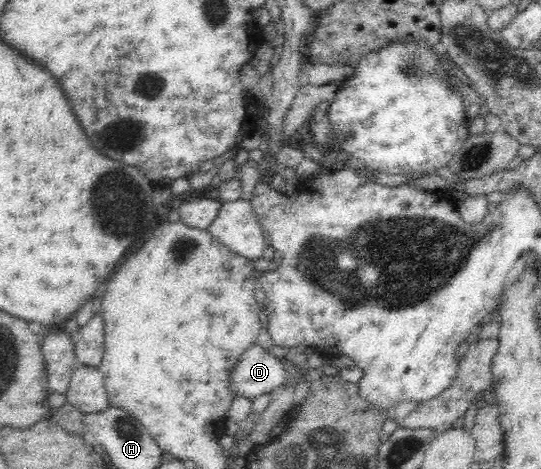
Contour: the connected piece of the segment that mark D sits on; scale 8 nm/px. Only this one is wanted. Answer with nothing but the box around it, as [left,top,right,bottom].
[229,342,289,397]

